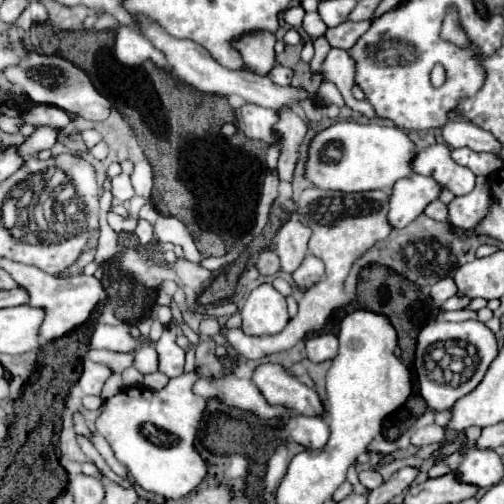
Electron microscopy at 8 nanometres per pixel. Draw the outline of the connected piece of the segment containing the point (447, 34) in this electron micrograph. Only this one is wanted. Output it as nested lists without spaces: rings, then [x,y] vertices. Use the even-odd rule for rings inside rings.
[[[448,8],[446,16],[444,16],[444,24],[442,24],[440,36],[442,36],[444,40],[456,44],[458,48],[472,48],[472,46],[470,46],[470,40],[468,40],[468,36],[466,36],[466,32],[464,32],[460,20],[458,20],[456,8]]]

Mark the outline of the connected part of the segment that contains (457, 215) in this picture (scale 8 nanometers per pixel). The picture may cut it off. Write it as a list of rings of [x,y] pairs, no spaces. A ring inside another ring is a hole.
[[[486,176],[478,178],[476,188],[466,196],[456,196],[448,204],[448,218],[454,226],[474,228],[480,218],[486,216],[490,206],[490,190],[486,184]]]

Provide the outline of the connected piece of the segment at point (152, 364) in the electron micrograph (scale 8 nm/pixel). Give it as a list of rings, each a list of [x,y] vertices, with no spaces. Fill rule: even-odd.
[[[144,342],[136,352],[134,352],[134,368],[142,374],[156,372],[158,370],[158,356],[156,350],[150,342]]]

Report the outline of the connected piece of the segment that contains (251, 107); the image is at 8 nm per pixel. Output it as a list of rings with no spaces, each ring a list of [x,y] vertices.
[[[244,104],[240,108],[240,118],[242,118],[242,130],[248,138],[262,140],[268,144],[272,144],[276,140],[276,136],[272,132],[272,124],[278,120],[276,110],[262,108],[256,104]]]

